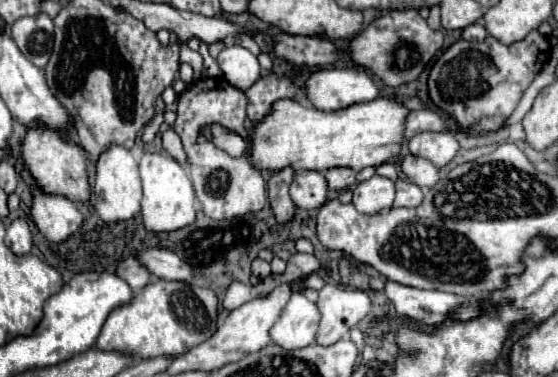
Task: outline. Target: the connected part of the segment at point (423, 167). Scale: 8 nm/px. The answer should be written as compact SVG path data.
M407 155L407 157L401 159L399 167L407 175L407 179L413 181L415 185L419 185L419 187L431 187L439 179L437 177L437 167L431 165L429 161L423 161L421 157Z

